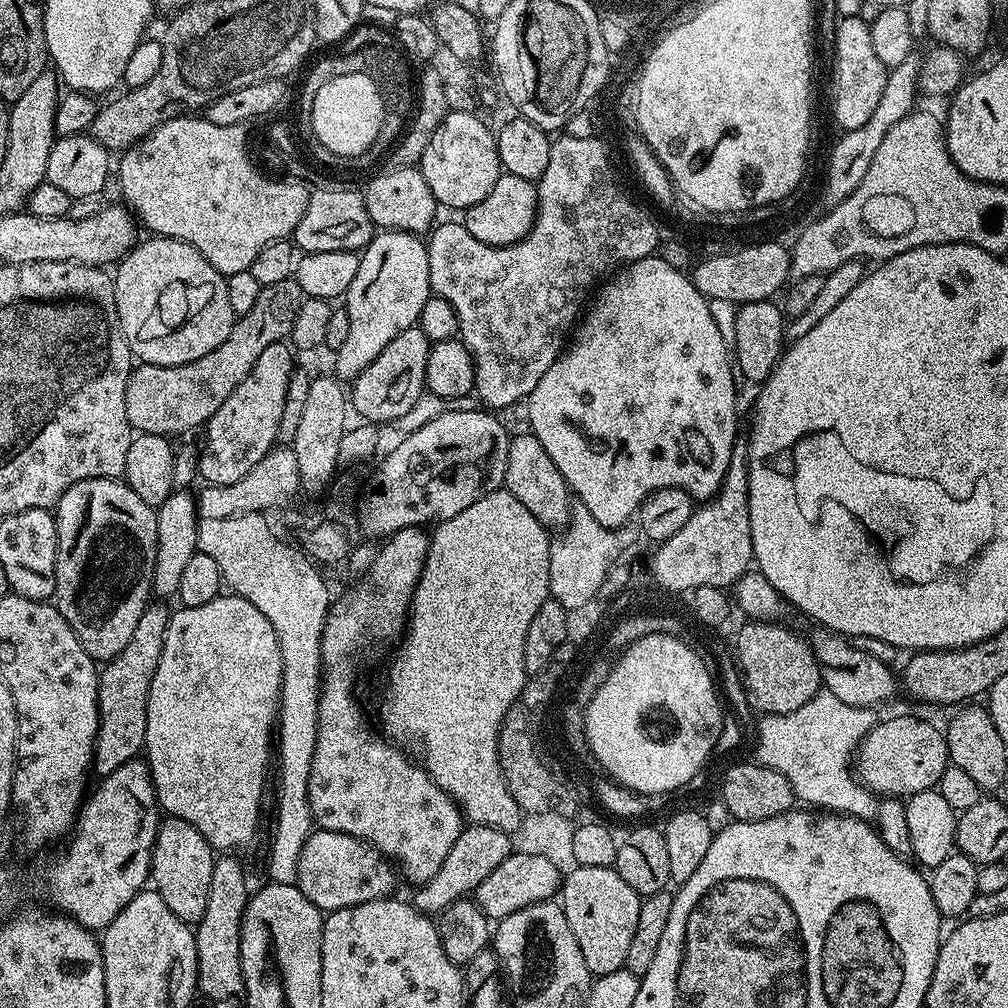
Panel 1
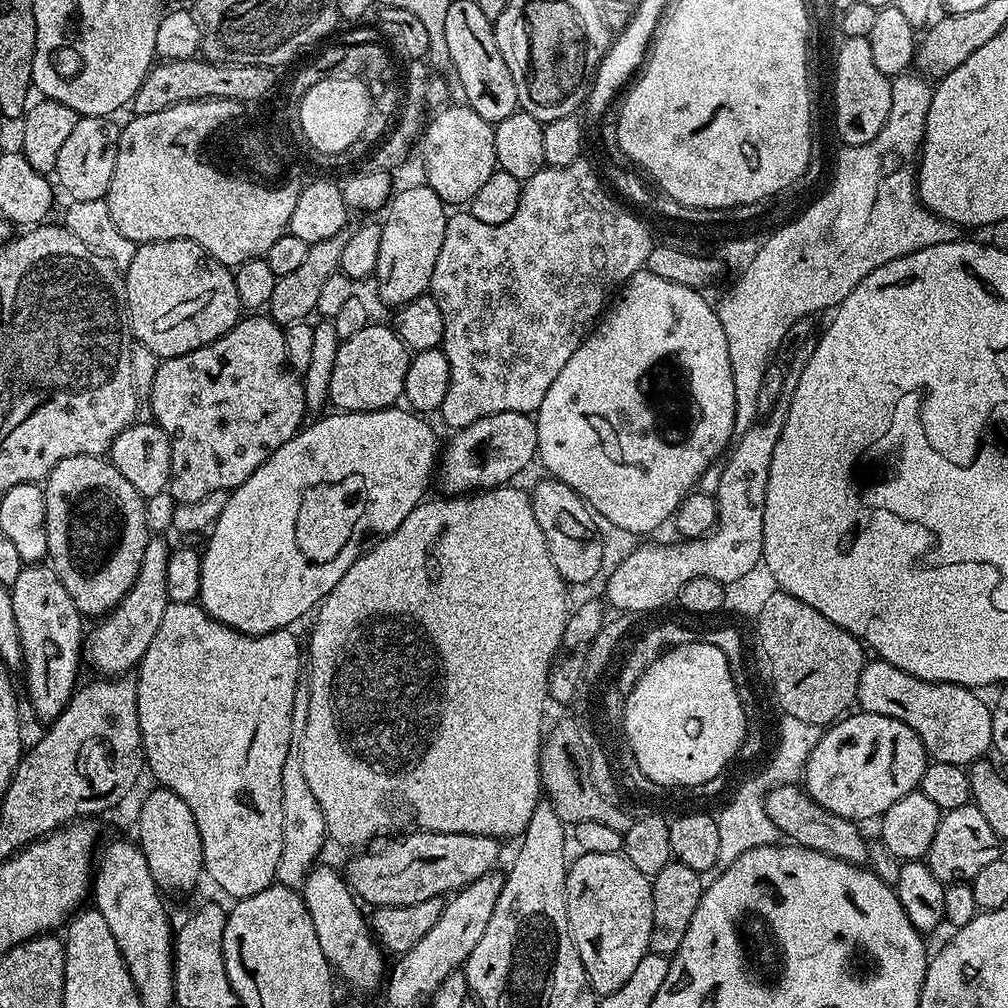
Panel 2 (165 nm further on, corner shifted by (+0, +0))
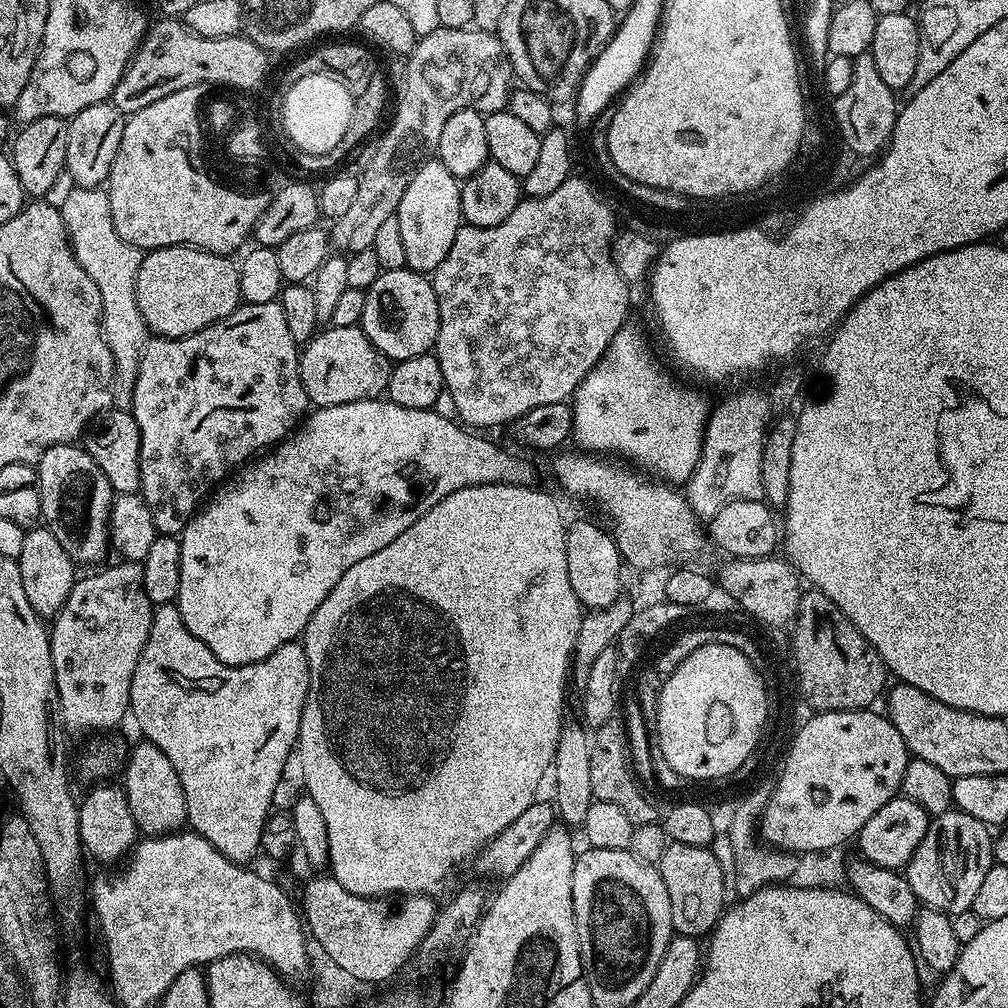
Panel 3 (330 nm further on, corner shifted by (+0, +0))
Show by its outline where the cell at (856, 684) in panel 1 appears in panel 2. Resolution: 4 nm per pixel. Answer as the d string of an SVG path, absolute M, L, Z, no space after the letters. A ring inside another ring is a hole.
M872 658L865 663L862 678L858 678L856 704L865 712L882 714L898 722L906 722L913 728L922 742L925 752L932 760L971 766L977 760L985 759L993 751L992 746L992 710L989 701L984 701L979 691L965 688L963 684L943 684L914 678L898 666L879 658Z

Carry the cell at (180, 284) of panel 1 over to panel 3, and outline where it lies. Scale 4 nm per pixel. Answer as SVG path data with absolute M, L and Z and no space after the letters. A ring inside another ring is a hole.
M171 244L169 248L151 249L141 259L136 279L136 308L142 310L149 333L168 336L171 340L181 340L183 336L194 334L215 320L226 318L241 303L240 270L232 264L227 255L218 252L205 252L183 244Z

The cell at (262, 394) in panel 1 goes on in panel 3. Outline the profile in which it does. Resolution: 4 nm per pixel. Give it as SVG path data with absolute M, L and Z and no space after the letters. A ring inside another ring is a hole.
M271 300L261 304L241 303L226 318L215 320L210 326L206 326L189 336L183 336L181 340L171 340L168 336L156 336L149 339L142 350L142 358L138 362L138 378L134 382L131 414L138 422L138 430L140 431L139 495L143 496L146 506L150 510L150 518L154 518L157 533L161 536L179 537L190 517L201 507L205 497L229 473L239 469L245 462L251 461L257 454L279 444L305 419L309 408L310 401L300 377L298 346L294 342L294 338L290 338L290 330L286 327L286 314L282 314L282 306L277 301Z

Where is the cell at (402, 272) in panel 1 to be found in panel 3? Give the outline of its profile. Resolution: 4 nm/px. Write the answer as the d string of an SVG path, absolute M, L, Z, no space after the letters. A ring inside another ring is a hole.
M438 158L425 160L416 169L410 186L406 186L406 194L402 194L402 202L398 206L395 218L398 226L402 226L402 246L406 249L406 265L414 272L431 274L435 272L442 258L450 254L450 246L454 246L454 234L462 227L460 214L461 181Z

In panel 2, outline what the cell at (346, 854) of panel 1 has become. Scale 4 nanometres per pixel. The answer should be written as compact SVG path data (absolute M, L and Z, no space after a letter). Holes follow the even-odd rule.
M411 831L405 836L381 835L353 855L357 856L348 864L346 880L365 905L401 908L426 902L430 898L444 898L470 886L470 882L497 867L500 844L492 837L495 835Z

